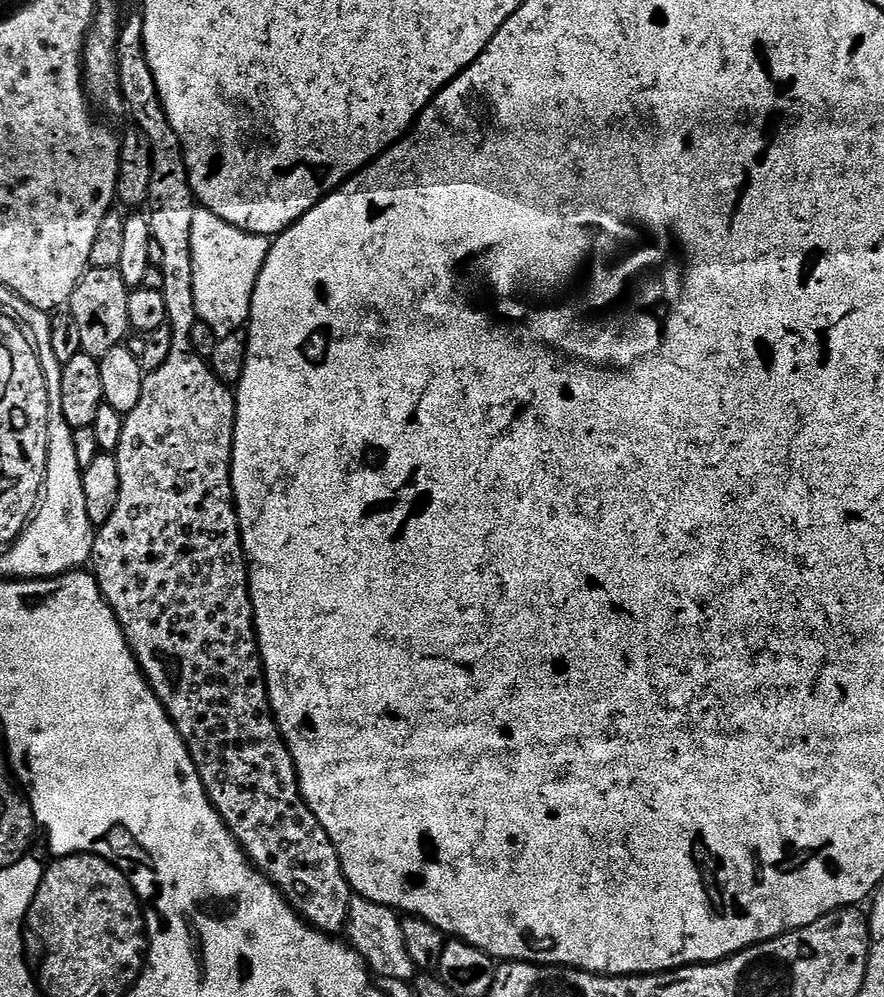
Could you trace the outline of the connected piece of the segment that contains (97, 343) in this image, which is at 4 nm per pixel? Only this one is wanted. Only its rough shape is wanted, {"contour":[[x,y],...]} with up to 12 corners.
{"contour":[[89,267],[70,301],[81,351],[102,357],[129,339],[116,268]]}

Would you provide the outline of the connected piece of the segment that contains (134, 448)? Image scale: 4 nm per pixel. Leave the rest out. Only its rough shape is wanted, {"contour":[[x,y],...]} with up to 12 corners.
{"contour":[[146,62],[173,346],[127,409],[90,571],[210,802],[301,920],[352,888],[276,724],[232,495],[192,345],[198,207]]}

